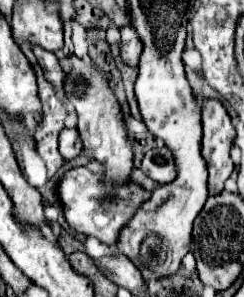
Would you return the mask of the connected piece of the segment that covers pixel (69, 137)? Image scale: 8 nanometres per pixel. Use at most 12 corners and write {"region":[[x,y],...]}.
{"region":[[62,129],[60,153],[74,159],[84,151],[78,129]]}

